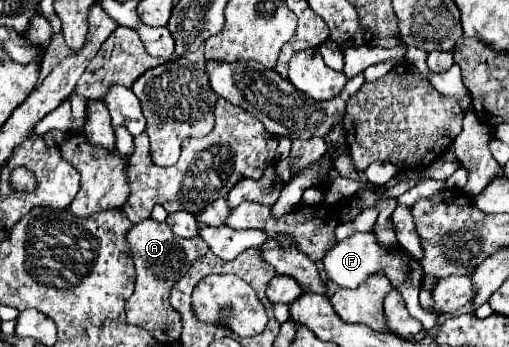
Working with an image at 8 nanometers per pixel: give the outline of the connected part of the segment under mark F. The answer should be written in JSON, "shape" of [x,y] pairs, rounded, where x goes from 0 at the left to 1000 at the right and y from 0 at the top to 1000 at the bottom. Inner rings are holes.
{"shape":[[[697,669],[686,686],[670,692],[654,720],[646,720],[635,744],[639,761],[639,784],[646,795],[646,807],[654,807],[658,818],[674,824],[674,830],[701,830],[705,818],[713,818],[729,790],[756,790],[764,801],[764,813],[784,836],[784,847],[792,853],[800,893],[807,899],[811,916],[827,922],[831,939],[839,951],[859,939],[859,911],[839,905],[827,882],[823,882],[823,836],[827,836],[827,813],[831,813],[831,778],[819,744],[811,744],[804,726],[784,720],[784,715],[749,715],[749,703],[741,697],[733,669]]]}

